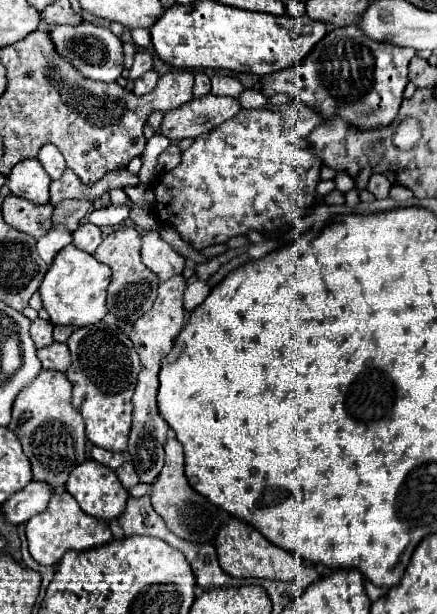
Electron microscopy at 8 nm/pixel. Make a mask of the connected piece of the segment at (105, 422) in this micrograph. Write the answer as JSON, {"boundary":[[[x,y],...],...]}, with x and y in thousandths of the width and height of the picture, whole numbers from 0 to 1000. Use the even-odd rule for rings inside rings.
{"boundary":[[[243,524],[174,534],[156,550],[156,567],[165,577],[165,596],[156,599],[151,612],[169,629],[165,661],[183,668],[192,681],[197,710],[206,710],[215,726],[243,730],[252,736],[288,736],[302,687],[297,651],[320,606],[316,573],[275,531]]]}

